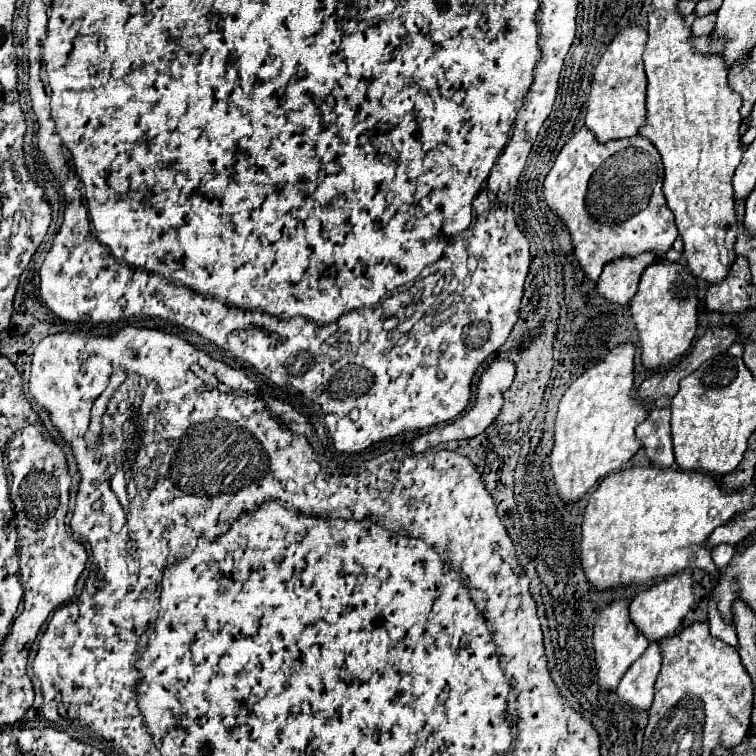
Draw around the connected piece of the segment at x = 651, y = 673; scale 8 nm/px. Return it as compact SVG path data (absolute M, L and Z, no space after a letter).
M651 641L645 655L641 655L641 659L637 659L637 663L633 663L633 667L629 667L629 671L623 675L617 687L617 695L625 703L647 711L653 701L653 685L659 675L659 669L661 669L659 643Z

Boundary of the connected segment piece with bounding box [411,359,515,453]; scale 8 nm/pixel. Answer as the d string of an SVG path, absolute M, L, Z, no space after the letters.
M495 359L491 363L491 367L481 375L481 381L479 381L479 389L477 389L477 401L473 405L473 409L467 411L467 415L459 417L457 421L451 421L451 423L443 423L443 425L437 425L433 429L429 429L427 433L415 437L411 441L411 449L415 453L425 453L429 451L431 447L439 445L439 443L447 443L447 441L457 441L457 439L471 439L479 433L483 433L495 419L497 415L501 413L501 407L503 407L503 393L511 387L515 379L515 365L509 363L509 361L501 361L501 359Z

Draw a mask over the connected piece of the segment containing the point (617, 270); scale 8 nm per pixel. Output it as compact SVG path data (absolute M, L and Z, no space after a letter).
M649 251L645 255L637 255L637 259L613 259L597 279L599 293L609 301L627 305L637 291L643 269L651 263L655 263L655 259Z

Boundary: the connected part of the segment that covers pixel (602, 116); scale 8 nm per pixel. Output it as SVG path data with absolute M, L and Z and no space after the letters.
M641 27L621 29L613 37L605 55L601 57L599 65L593 71L585 125L595 133L595 137L601 143L638 135L640 127L645 123L647 79L645 79L643 59L641 59L645 41L647 41L647 33Z

